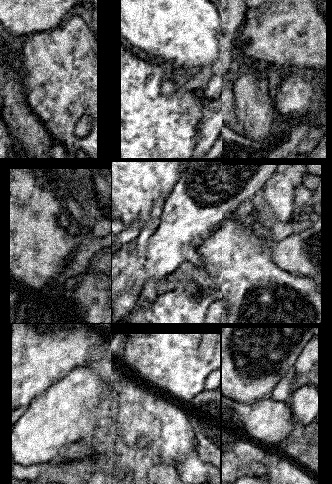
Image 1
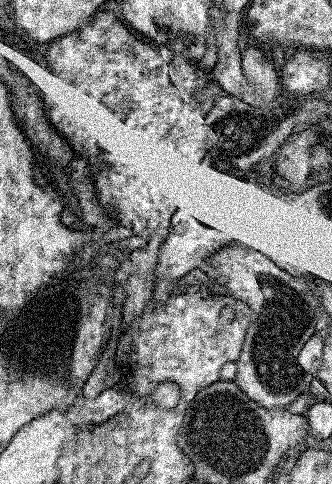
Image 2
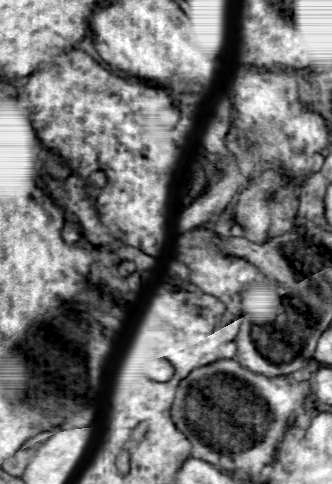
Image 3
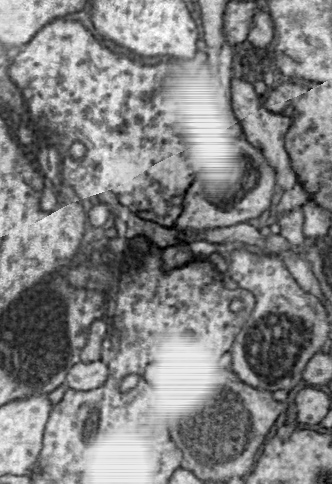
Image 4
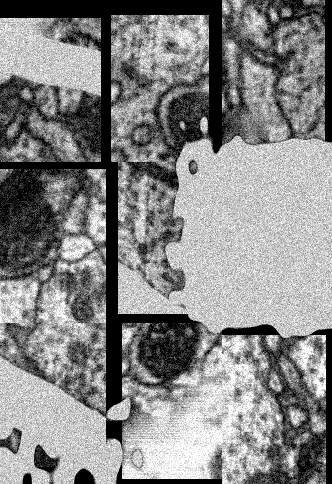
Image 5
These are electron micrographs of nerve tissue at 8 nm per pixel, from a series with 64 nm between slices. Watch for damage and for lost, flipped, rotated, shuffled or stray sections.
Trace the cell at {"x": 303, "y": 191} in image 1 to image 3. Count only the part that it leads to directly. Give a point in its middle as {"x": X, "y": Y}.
{"x": 283, "y": 214}

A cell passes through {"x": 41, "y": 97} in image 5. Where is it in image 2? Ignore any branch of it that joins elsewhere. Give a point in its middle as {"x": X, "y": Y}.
{"x": 294, "y": 166}

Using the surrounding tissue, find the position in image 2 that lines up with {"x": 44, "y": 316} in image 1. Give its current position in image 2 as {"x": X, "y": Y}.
{"x": 29, "y": 343}

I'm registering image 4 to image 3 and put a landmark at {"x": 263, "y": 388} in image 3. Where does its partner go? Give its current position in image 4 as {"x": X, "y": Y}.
{"x": 251, "y": 401}

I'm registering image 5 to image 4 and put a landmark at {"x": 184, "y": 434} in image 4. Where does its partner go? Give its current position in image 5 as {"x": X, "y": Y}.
{"x": 174, "y": 135}

